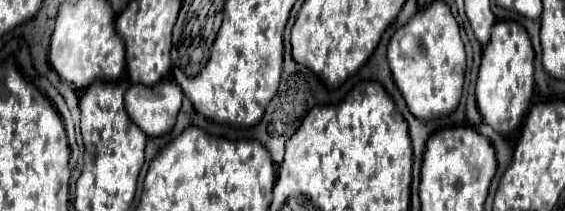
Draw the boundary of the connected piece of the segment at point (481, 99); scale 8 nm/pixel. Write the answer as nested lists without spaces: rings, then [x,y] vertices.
[[[497,22],[491,42],[483,48],[483,60],[477,76],[477,108],[483,122],[501,136],[521,126],[533,96],[533,60],[535,52],[527,30],[517,22]]]

